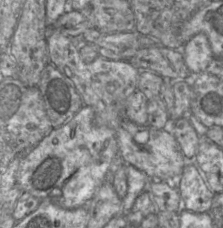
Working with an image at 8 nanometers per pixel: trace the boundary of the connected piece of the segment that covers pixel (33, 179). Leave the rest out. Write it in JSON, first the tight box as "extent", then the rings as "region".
{"extent":[17,105,119,209],"region":[[[84,105],[64,125],[53,128],[34,148],[22,157],[17,172],[17,182],[24,193],[30,193],[41,201],[50,201],[65,209],[87,206],[98,188],[108,180],[108,170],[114,158],[119,156],[119,147],[113,129],[95,123],[95,112]]]}

